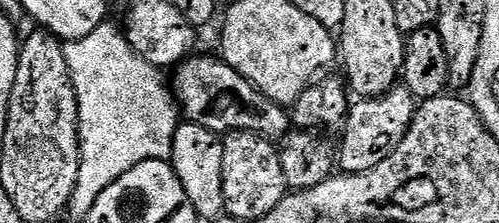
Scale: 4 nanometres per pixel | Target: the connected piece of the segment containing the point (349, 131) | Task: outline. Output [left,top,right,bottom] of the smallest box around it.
[339,85,418,175]

